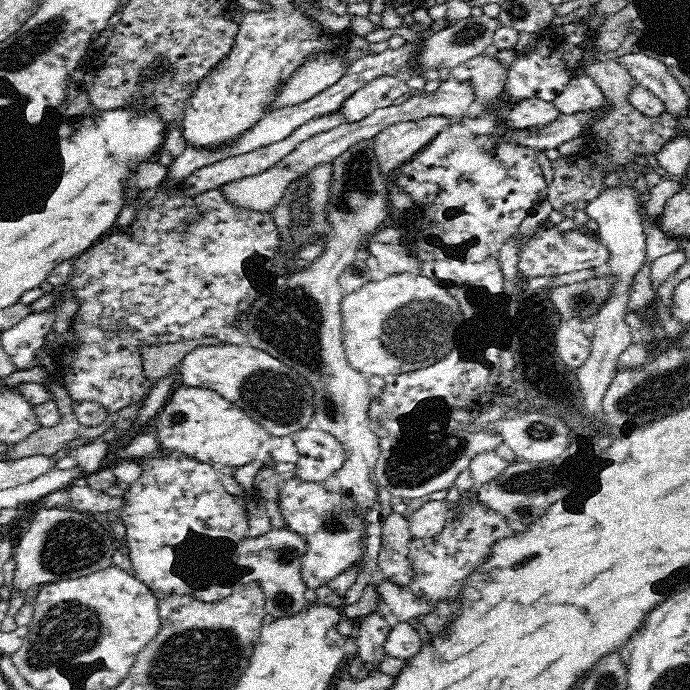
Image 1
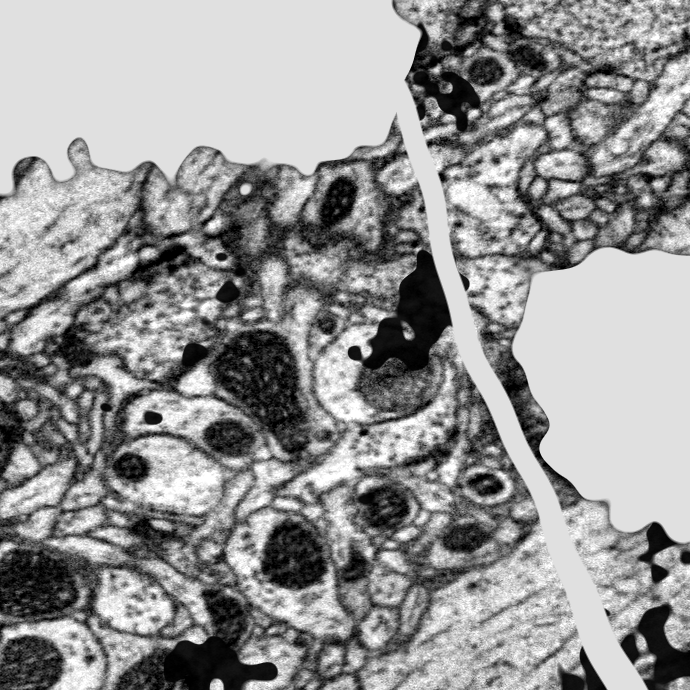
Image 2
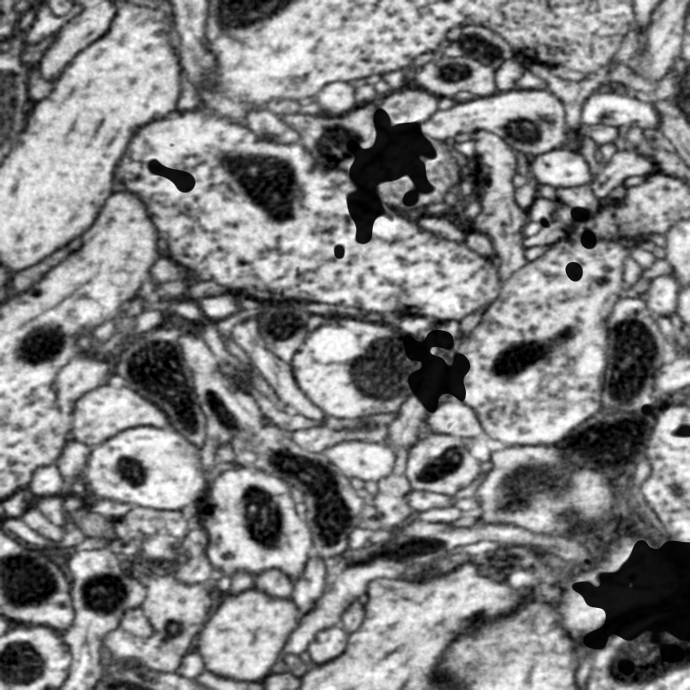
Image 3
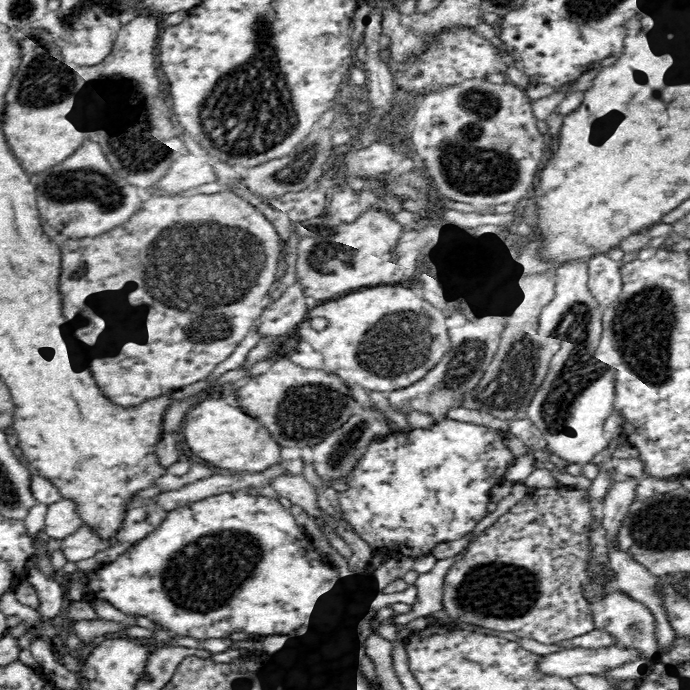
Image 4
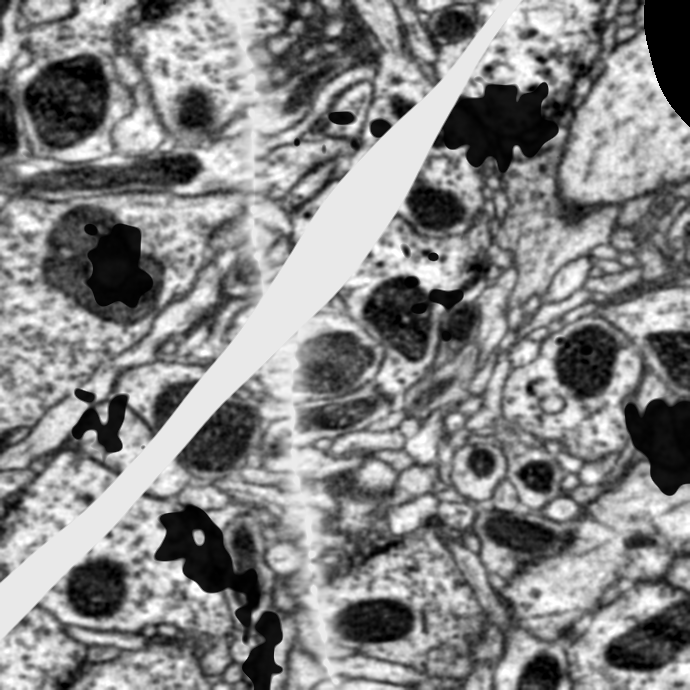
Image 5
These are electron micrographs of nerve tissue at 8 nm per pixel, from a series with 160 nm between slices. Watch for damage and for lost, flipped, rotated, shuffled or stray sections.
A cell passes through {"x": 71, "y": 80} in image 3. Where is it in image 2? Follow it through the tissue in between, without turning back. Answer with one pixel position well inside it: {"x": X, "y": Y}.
{"x": 58, "y": 220}

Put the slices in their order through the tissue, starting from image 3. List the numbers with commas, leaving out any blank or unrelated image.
3, 2, 1, 5, 4

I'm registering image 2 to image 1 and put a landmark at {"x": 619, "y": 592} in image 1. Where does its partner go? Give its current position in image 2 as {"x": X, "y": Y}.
{"x": 571, "y": 650}

